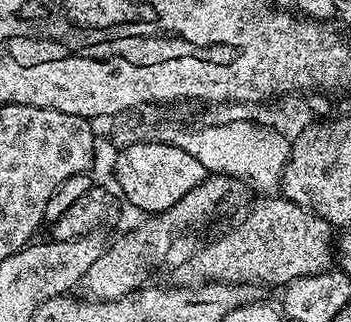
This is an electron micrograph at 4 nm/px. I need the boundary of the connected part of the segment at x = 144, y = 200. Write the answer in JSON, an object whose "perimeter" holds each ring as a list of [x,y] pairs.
{"perimeter":[[[137,142],[128,144],[118,149],[119,157],[115,160],[115,180],[123,191],[123,196],[135,208],[140,208],[143,214],[154,214],[169,210],[189,190],[206,180],[209,173],[197,158],[185,154],[177,146],[158,144],[157,142]]]}

